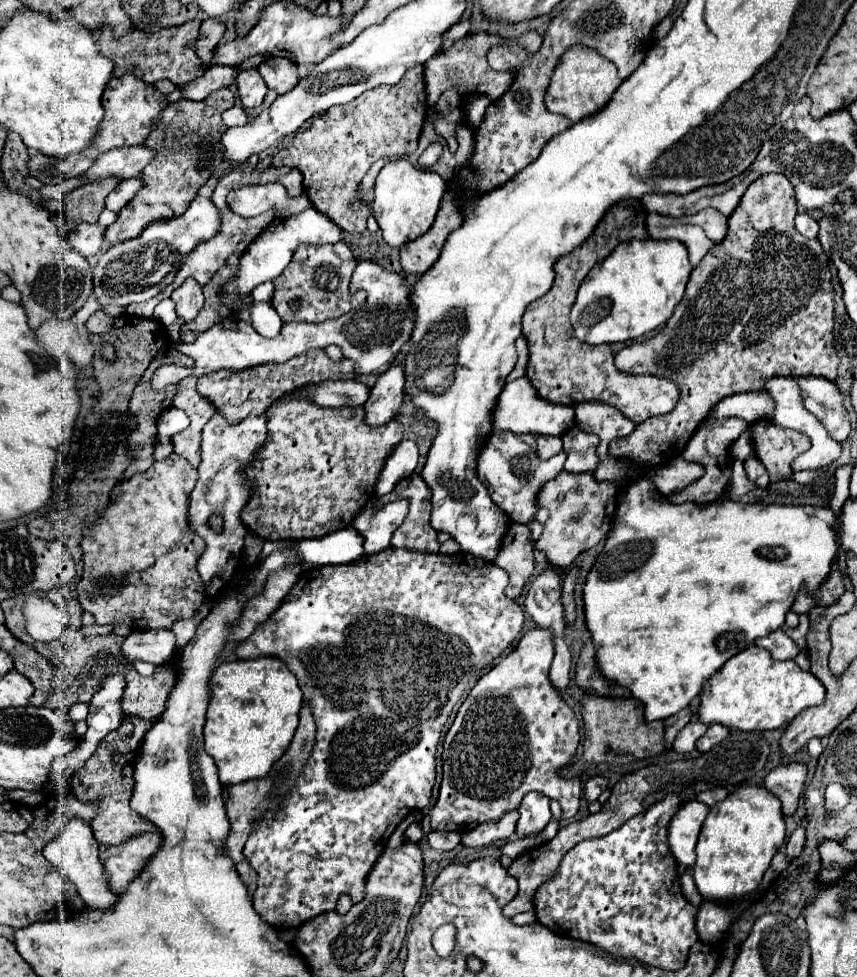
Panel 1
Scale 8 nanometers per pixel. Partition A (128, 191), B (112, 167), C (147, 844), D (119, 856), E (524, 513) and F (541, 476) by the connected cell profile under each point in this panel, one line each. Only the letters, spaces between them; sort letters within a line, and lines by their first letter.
A
B
C D
E F

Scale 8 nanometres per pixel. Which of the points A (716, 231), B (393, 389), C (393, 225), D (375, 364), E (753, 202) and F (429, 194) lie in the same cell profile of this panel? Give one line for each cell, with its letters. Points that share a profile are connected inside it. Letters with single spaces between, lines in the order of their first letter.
A
B
C F
D
E

